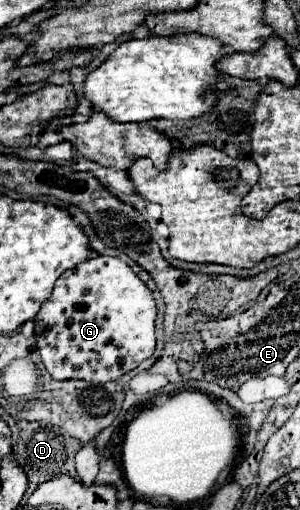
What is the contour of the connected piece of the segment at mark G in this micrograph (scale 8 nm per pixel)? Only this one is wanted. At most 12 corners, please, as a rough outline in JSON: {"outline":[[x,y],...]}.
{"outline":[[119,258],[65,272],[39,316],[55,380],[155,352],[153,292]]}

